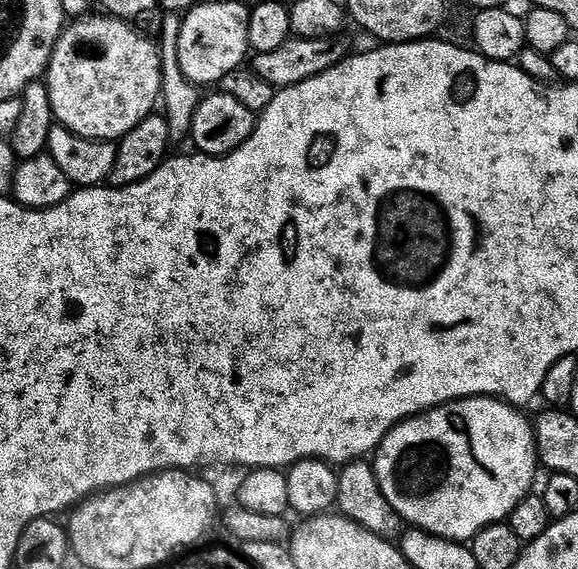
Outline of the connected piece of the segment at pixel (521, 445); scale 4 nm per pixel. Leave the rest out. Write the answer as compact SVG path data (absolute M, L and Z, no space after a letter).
M473 396L469 400L454 400L451 404L443 404L440 408L432 408L422 412L419 416L410 416L399 426L395 426L385 435L383 442L378 446L375 459L372 461L374 473L377 476L378 486L387 502L398 513L406 525L414 529L427 532L431 536L438 536L444 540L454 542L472 542L483 529L498 522L508 521L509 515L515 510L518 502L530 495L533 479L539 469L539 457L537 455L537 438L534 425L524 416L524 411L518 410L514 405L505 403L491 396Z

